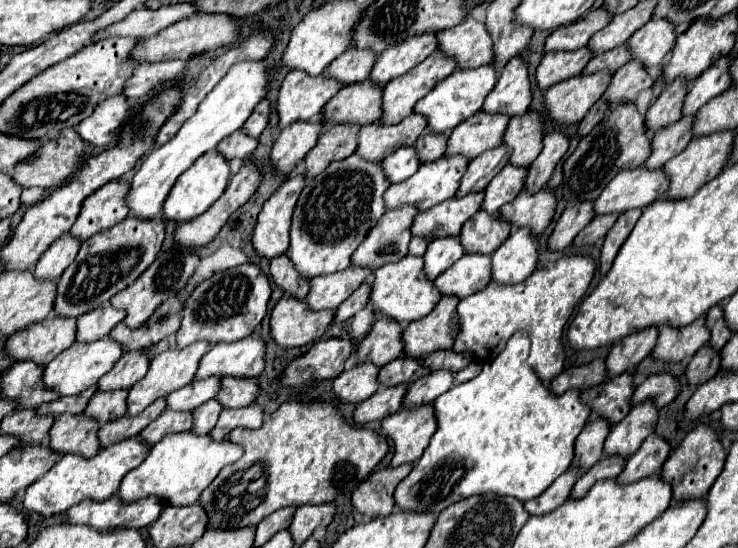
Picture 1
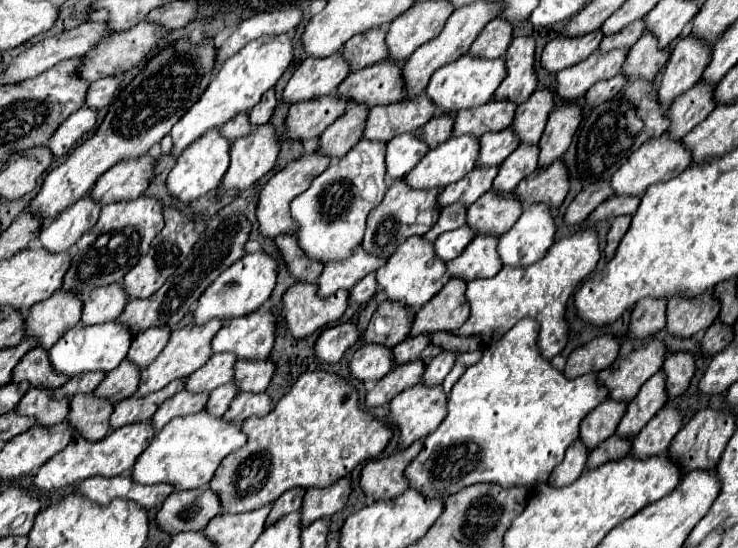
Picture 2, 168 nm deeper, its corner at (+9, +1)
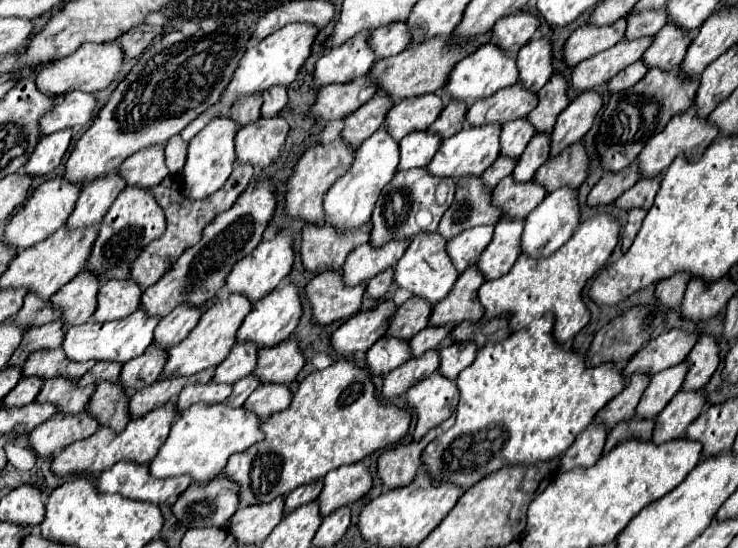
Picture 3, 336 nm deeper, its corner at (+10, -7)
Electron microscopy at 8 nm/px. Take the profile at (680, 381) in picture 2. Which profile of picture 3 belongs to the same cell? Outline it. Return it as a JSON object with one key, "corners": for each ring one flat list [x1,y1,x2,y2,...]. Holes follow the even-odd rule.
{"corners":[[703,335,697,345,693,347,693,351,687,357,689,363,689,373,685,377,683,383,683,391,695,391,701,389,711,375,715,373,715,369,719,367,719,345,715,337]]}

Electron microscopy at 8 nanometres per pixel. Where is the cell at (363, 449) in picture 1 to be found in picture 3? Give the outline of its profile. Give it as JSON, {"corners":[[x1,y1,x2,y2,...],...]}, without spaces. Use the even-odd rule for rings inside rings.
{"corners":[[341,357,331,367,323,371,315,371,303,379,299,385,293,403,279,413,273,413,261,427,265,429,265,439,255,443,243,453,235,453,229,457,225,467,225,475,241,485,241,503,255,505,255,503,269,503,279,495,287,495,289,491,323,479,329,471,349,465,355,461,365,459,367,455,389,447,391,443,399,441,411,423,411,411,401,409,395,405,385,405,375,395,375,383,367,369,357,367,353,361]]}

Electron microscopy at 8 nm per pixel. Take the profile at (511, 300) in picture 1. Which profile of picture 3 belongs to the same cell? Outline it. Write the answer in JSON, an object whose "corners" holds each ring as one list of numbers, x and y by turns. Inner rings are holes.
{"corners":[[597,213,589,217,587,221,583,221,573,233,573,237,563,247,559,247,553,255,535,259,521,253,517,263,511,267,507,275,495,281,485,281,479,287,479,301,485,307,483,319,489,321,489,317,511,313,509,325,511,325,511,331,515,331,545,313,553,313,555,339,559,343,571,341,589,323,589,317,591,317,581,297,583,287,607,263,609,255,613,253,619,241,619,229,621,229,621,223,617,217,607,213]]}

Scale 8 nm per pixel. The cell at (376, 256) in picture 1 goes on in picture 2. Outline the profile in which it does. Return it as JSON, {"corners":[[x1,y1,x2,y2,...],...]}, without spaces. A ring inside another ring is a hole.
{"corners":[[394,181,392,187,386,191,382,203,368,215,362,249,370,255,390,257,396,251,396,247,400,243,404,243,408,237,424,235,434,225,436,219,432,219,432,223,418,223,418,215,422,211,434,207,436,195,438,195,438,191,410,191,410,187,406,187,402,181]]}

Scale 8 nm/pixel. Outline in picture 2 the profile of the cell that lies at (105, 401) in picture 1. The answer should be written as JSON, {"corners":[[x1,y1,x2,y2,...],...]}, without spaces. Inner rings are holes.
{"corners":[[124,359,114,371,106,373,102,383,94,391,94,397,108,399,110,403,120,403,136,393,138,381,140,381,140,369]]}

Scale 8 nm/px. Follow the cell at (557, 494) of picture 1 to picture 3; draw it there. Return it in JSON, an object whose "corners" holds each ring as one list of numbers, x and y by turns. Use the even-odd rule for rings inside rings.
{"corners":[[591,423,585,431,581,431,581,435,577,435,577,441,563,455,561,471,573,469,573,467,589,467,597,463,597,459,603,453,607,431,609,429,601,423]]}

